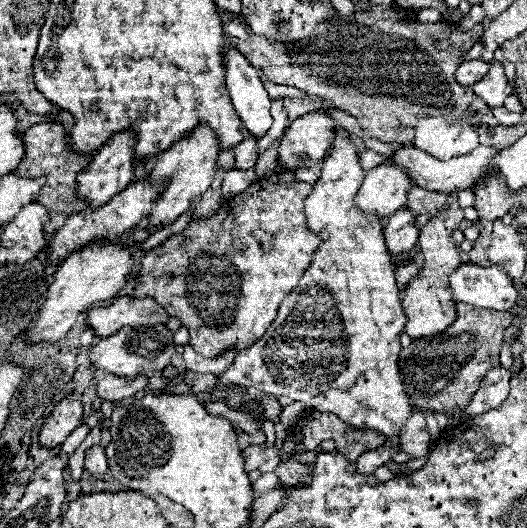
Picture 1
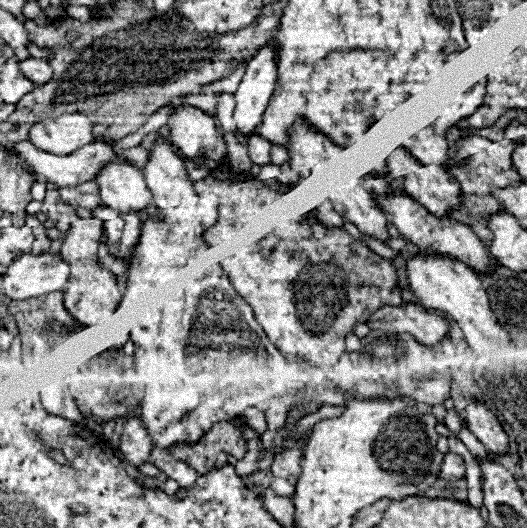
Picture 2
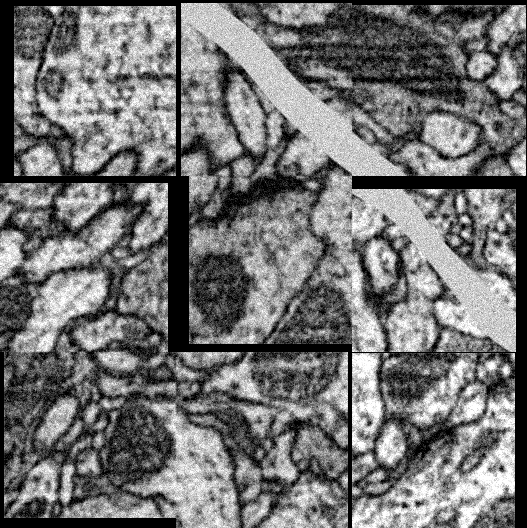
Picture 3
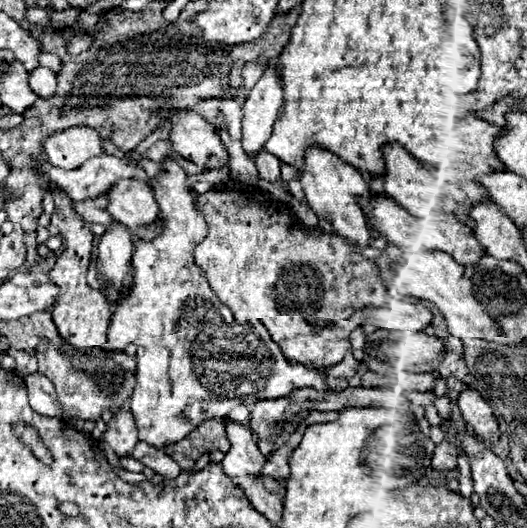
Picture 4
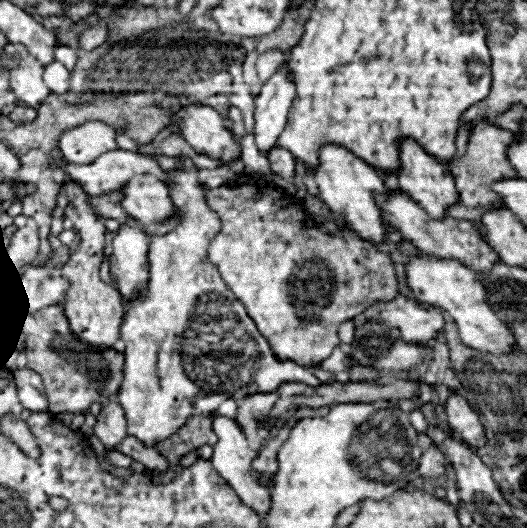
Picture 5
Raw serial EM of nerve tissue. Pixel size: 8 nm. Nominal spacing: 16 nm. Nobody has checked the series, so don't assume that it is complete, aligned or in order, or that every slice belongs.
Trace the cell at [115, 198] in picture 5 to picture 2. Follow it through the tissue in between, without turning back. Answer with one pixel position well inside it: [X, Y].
[87, 196]

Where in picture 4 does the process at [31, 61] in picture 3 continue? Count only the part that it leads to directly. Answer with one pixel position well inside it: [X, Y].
[506, 23]

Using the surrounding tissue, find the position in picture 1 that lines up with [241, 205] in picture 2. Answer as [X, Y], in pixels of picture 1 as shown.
[282, 213]

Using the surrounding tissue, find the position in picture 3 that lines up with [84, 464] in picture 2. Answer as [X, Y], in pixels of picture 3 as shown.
[440, 470]

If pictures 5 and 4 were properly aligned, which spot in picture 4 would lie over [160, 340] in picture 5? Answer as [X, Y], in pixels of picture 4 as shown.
[171, 346]

